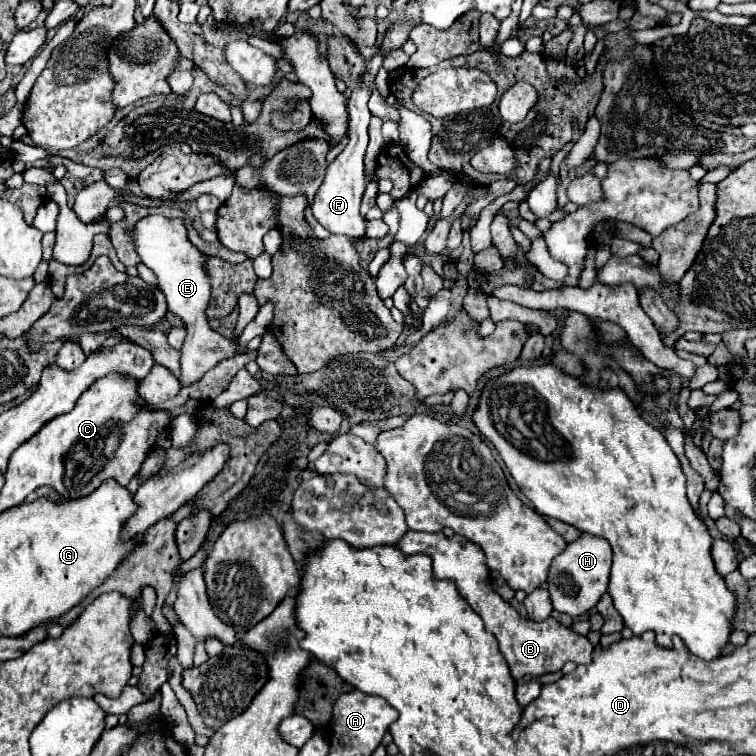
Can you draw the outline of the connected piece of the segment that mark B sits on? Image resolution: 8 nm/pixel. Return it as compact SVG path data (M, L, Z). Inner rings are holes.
M410 530L402 538L402 542L398 542L398 548L404 554L428 554L434 560L434 576L448 578L448 580L456 582L462 598L466 598L466 602L476 610L476 614L482 616L486 630L496 638L498 650L502 652L514 682L522 680L526 674L540 678L542 674L562 670L562 666L568 660L572 660L576 664L592 662L594 646L584 636L572 632L570 628L562 626L554 618L546 618L542 622L526 620L508 602L504 602L495 590L492 590L486 556L482 554L482 548L476 546L474 542L470 542L458 534L452 538L446 538L442 532L430 534L430 532L412 532Z

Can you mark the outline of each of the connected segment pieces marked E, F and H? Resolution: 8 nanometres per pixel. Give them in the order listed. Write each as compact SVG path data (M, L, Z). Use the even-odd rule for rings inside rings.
M146 216L134 228L136 252L142 262L154 270L160 282L160 290L166 296L168 310L178 314L186 324L186 340L180 350L180 384L190 386L198 382L210 368L218 362L238 354L236 344L218 332L214 332L206 318L206 308L210 302L210 282L204 272L204 254L186 240L186 230L180 220L166 220L164 216Z
M382 54L374 56L370 62L366 62L366 72L362 74L362 88L356 88L352 92L350 104L348 104L348 114L350 114L350 140L346 144L346 148L336 156L336 160L328 166L326 176L322 186L316 190L314 200L310 204L310 210L314 214L314 218L328 228L332 234L344 234L346 238L350 238L352 242L362 240L366 236L366 220L360 214L360 202L362 202L362 194L366 190L366 174L364 174L364 152L368 146L368 122L370 122L370 110L368 110L368 98L370 98L370 90L374 84L374 76L378 72L378 68L382 66Z
M580 534L578 540L570 542L564 552L560 552L550 568L548 568L548 594L552 600L554 610L564 612L568 616L580 616L596 606L600 596L608 588L608 576L610 576L610 544L602 536L592 534Z

